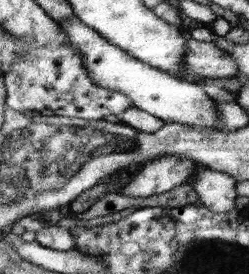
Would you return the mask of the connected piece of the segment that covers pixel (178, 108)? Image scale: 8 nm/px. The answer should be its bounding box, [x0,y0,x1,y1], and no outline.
[58,16,219,128]

